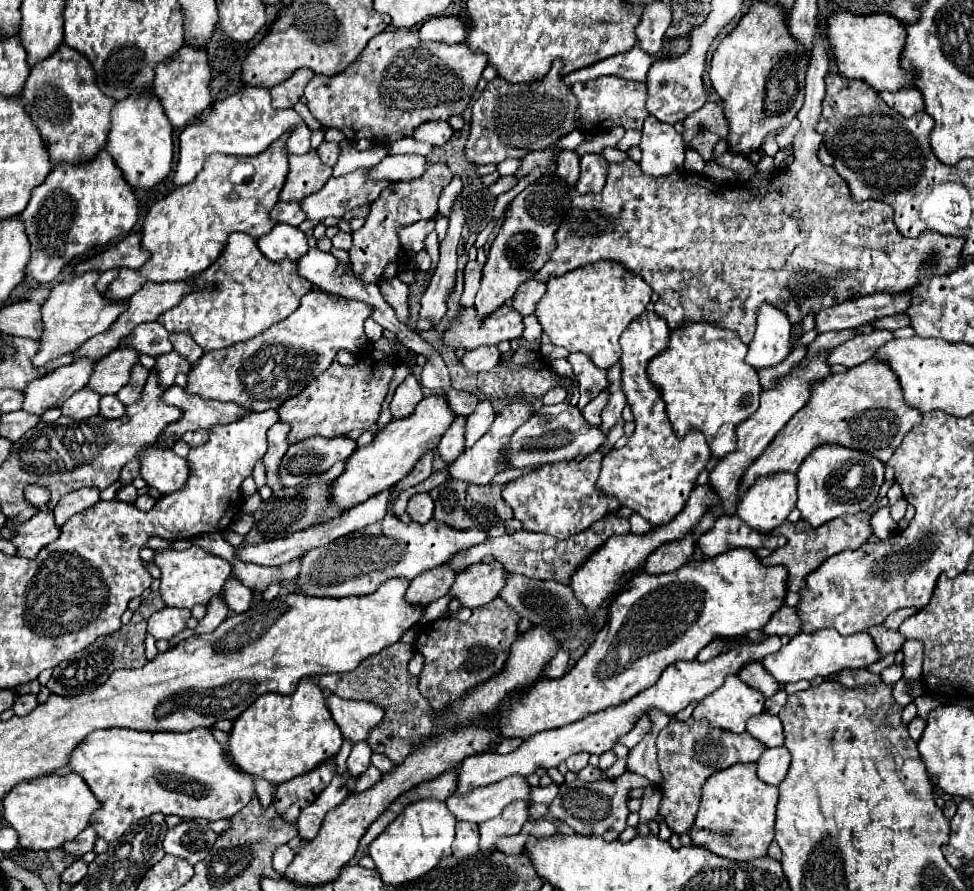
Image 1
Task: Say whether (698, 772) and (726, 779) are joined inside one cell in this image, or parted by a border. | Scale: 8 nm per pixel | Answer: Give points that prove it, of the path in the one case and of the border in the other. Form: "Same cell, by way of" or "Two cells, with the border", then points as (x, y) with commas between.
Two cells, with the border (690, 833), (691, 826), (699, 811), (703, 786), (709, 779), (709, 776), (725, 768), (730, 768), (736, 763), (757, 763)

